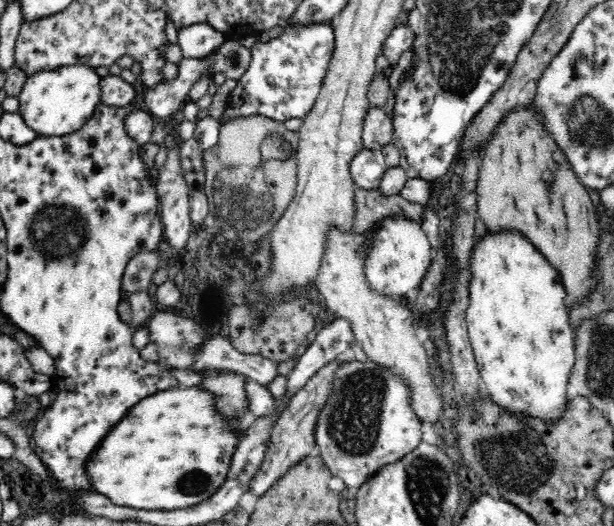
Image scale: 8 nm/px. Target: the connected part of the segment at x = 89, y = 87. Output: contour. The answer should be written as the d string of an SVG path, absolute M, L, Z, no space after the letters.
M71 64L27 77L17 97L19 113L26 124L36 130L39 136L72 134L80 130L92 116L98 104L102 103L102 77L96 67L86 64Z

